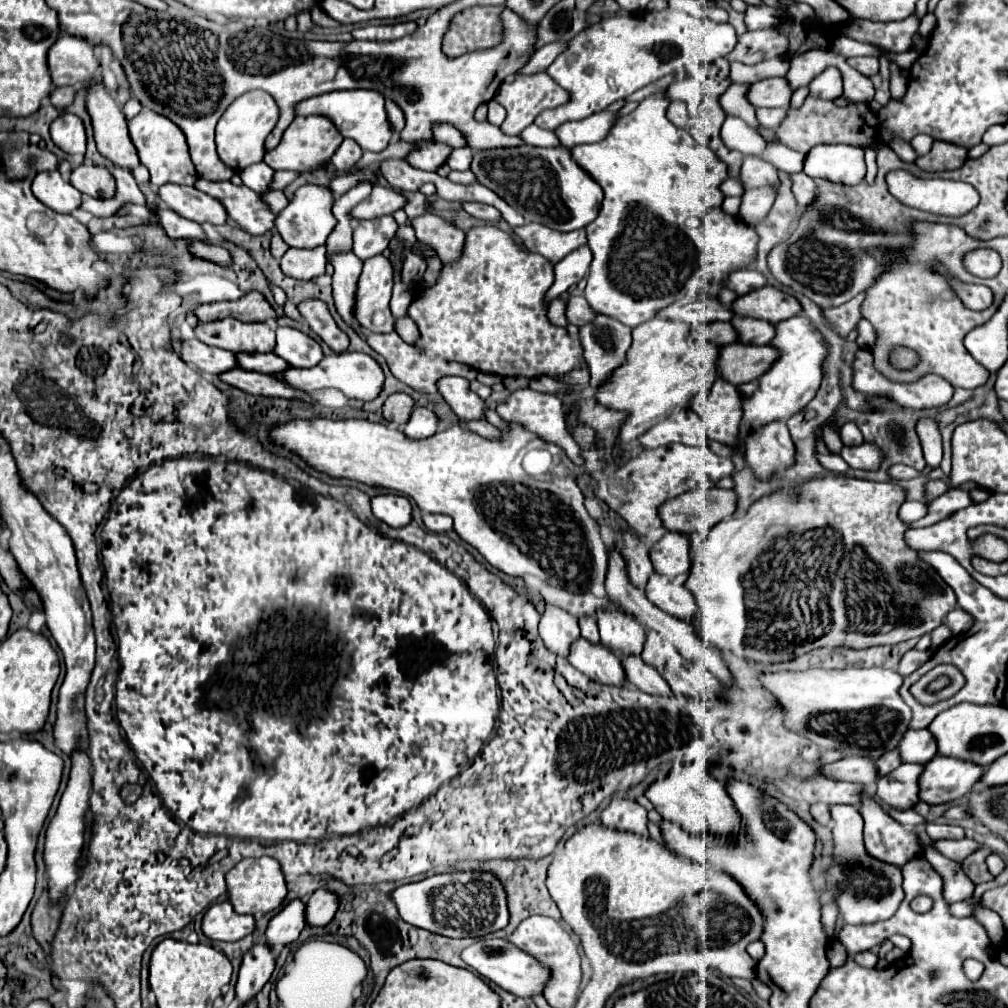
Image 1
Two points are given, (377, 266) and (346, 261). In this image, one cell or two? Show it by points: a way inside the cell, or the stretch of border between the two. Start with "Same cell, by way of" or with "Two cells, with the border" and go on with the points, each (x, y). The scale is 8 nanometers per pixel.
Two cells, with the border (361, 330), (360, 324), (353, 316), (353, 306), (355, 305), (357, 282), (361, 272), (363, 272), (364, 261)

